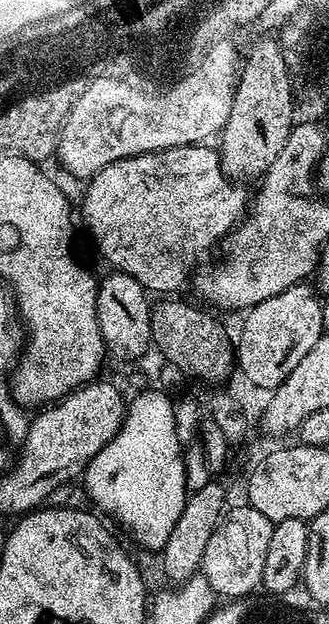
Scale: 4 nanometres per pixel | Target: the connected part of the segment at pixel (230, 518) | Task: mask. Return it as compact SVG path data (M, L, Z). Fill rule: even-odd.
M249 505L242 506L236 511L228 510L219 520L219 528L213 533L213 537L209 537L209 545L205 545L201 564L201 574L207 578L216 596L226 597L231 601L250 596L250 591L258 592L260 590L265 573L265 553L269 550L269 540L273 538L275 528L275 524L269 517L265 517L265 513L261 513Z

